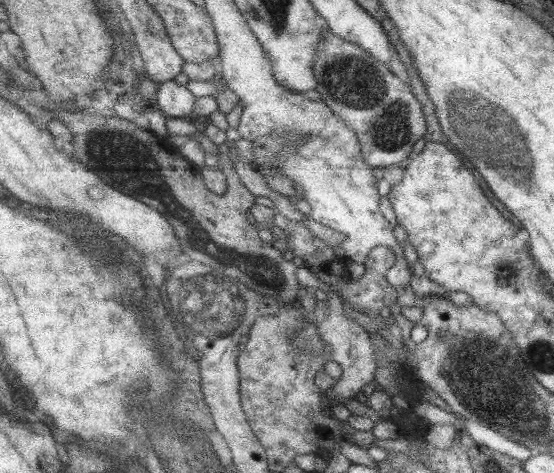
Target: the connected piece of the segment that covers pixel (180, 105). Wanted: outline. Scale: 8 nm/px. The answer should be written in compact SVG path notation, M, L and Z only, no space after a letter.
M172 79L156 85L151 105L164 116L181 117L192 114L195 96L183 85L178 85Z

